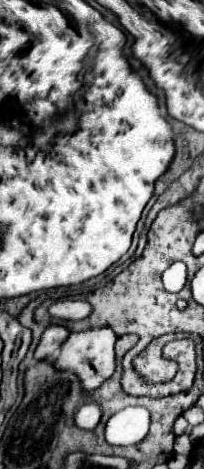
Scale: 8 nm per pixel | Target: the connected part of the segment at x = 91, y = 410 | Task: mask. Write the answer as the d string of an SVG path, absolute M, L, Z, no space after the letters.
M89 399L73 413L75 425L77 425L79 429L83 429L83 431L95 429L97 423L99 423L99 419L101 419L101 407L99 407L97 403L89 401Z

